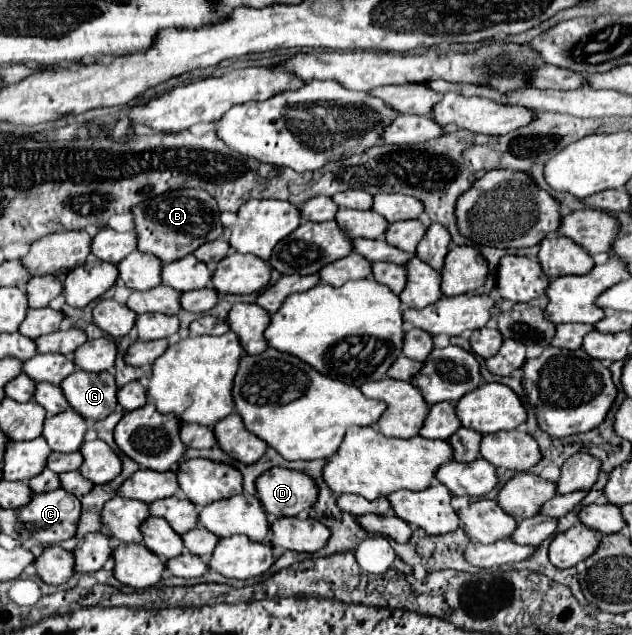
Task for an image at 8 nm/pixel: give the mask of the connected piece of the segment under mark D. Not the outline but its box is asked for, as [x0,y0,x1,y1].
[256,468,318,516]

